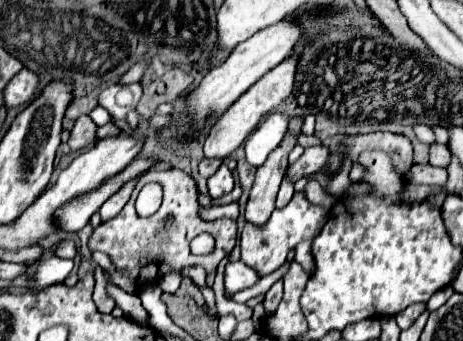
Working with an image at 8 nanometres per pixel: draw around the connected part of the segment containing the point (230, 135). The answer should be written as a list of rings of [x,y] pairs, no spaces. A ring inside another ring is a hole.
[[[289,56],[283,64],[275,66],[261,80],[257,80],[233,106],[229,106],[229,110],[219,118],[219,122],[211,128],[211,134],[205,140],[205,158],[225,158],[243,144],[245,136],[253,132],[259,120],[265,114],[273,112],[291,94],[293,80],[295,80],[295,68],[297,68],[297,56]]]

